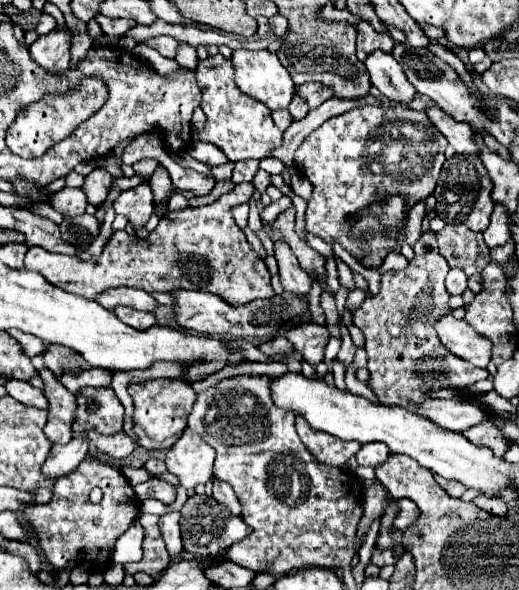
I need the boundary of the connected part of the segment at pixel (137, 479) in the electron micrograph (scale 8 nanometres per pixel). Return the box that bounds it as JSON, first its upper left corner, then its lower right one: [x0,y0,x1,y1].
[123,466,149,486]

